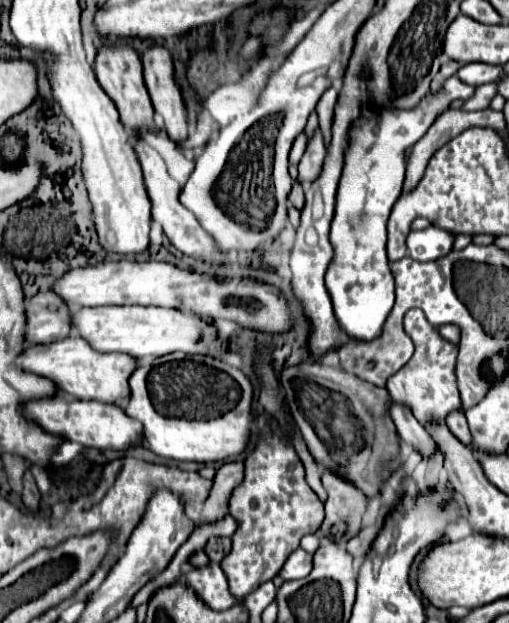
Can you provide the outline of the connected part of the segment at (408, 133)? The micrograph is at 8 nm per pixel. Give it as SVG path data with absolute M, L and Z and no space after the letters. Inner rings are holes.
M451 76L441 84L437 94L429 92L427 100L423 100L419 108L391 108L375 113L365 106L349 131L347 156L337 188L335 216L331 222L331 246L335 260L331 260L325 284L327 292L331 292L333 310L341 328L353 338L377 338L395 302L395 286L385 242L387 218L403 188L405 152L429 130L441 112L449 110L453 100L467 100L473 96L473 92L473 86L467 86L457 76Z

